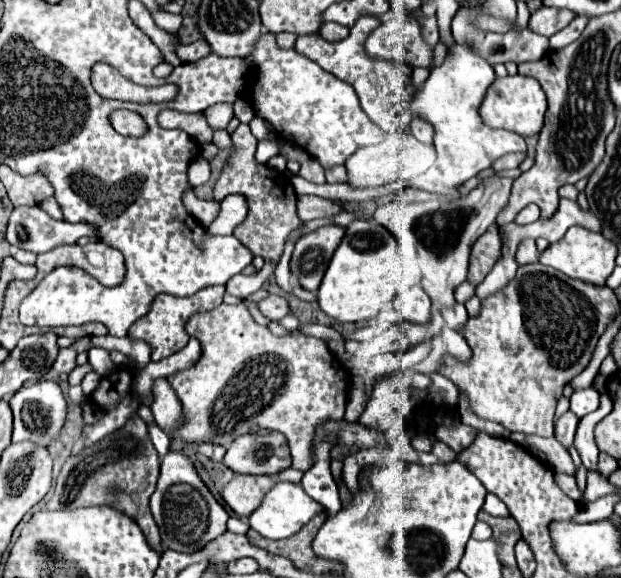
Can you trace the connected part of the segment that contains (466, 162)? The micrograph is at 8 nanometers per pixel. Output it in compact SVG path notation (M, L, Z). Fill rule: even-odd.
M454 42L444 62L430 72L430 78L416 92L410 110L418 112L420 116L426 116L426 120L430 120L430 124L434 126L434 146L438 158L436 164L424 176L410 180L412 188L440 194L446 200L460 200L460 186L466 180L490 168L504 154L526 150L526 142L522 136L490 128L480 118L480 104L494 80L494 68L472 46L460 42Z

